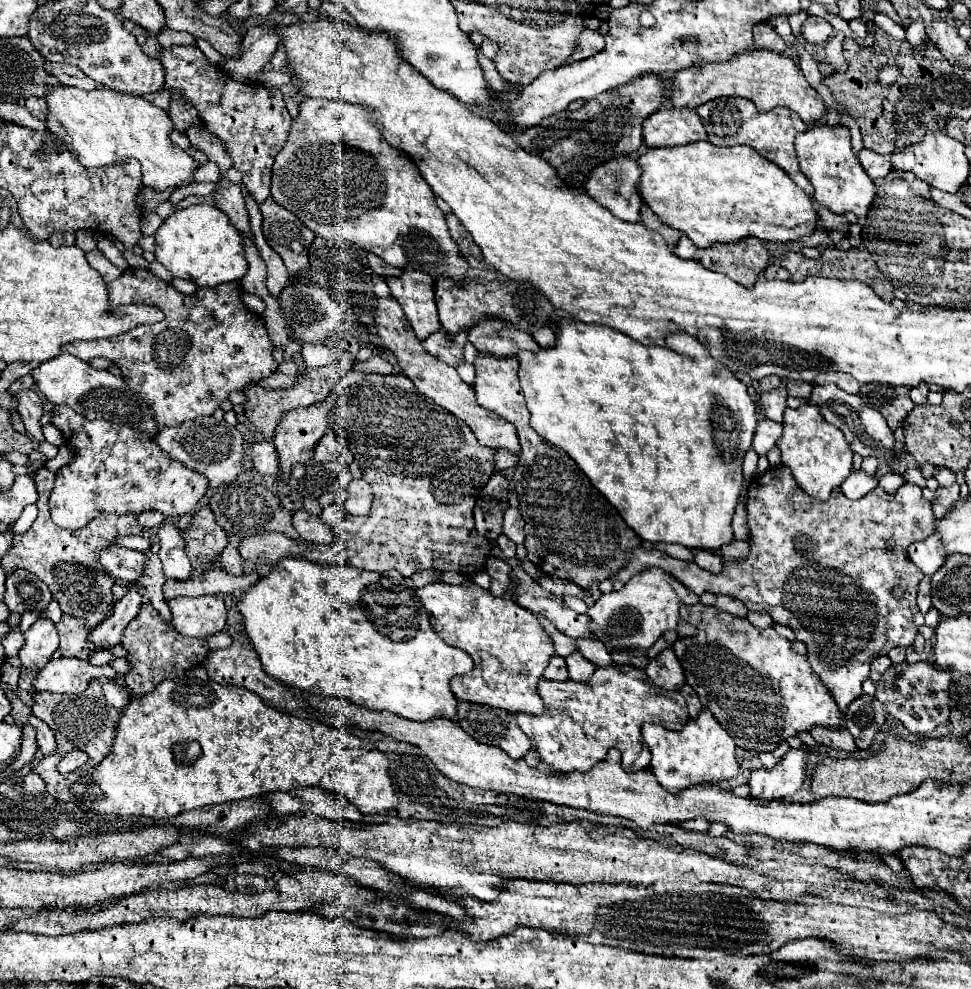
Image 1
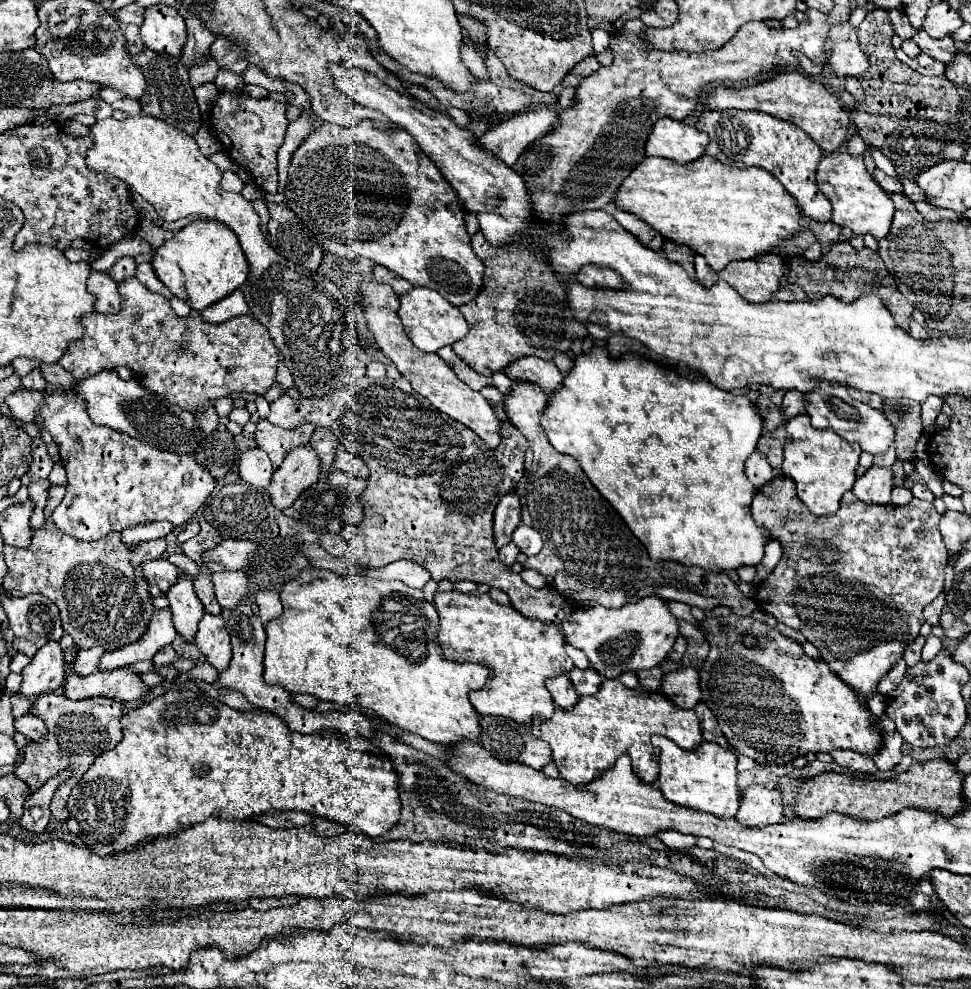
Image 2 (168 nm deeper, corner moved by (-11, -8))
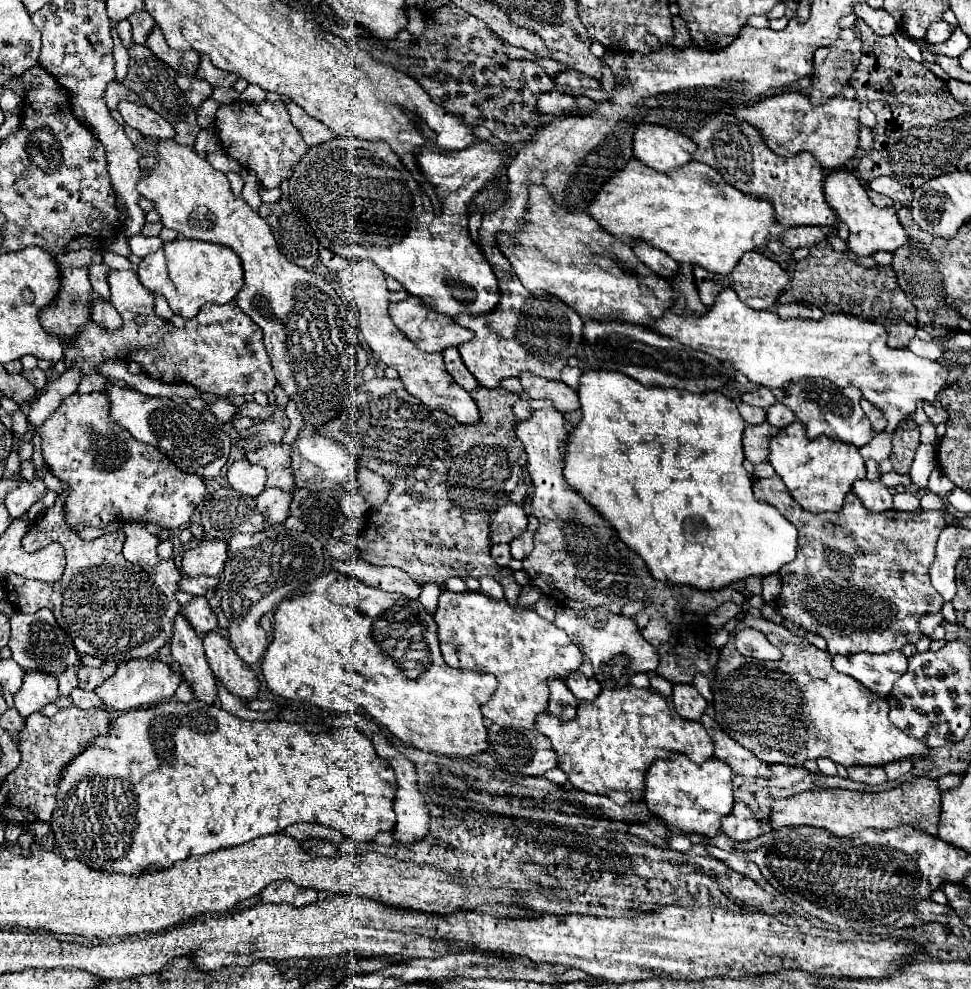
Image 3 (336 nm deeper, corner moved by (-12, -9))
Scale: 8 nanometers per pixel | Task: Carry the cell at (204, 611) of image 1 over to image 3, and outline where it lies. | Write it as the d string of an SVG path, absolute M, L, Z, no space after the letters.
M208 633L208 637L204 637L204 649L216 679L232 695L240 697L242 701L258 695L260 681L256 673L236 655L228 639L224 639L220 633Z

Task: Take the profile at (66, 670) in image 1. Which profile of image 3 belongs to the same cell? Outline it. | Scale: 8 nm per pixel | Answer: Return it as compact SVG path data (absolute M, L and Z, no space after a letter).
M132 659L122 665L118 665L116 673L104 681L96 689L96 695L104 701L106 707L120 709L120 711L130 711L130 709L142 709L142 707L152 707L158 705L170 697L174 697L178 685L182 683L182 677L172 671L170 665L158 661L158 659Z

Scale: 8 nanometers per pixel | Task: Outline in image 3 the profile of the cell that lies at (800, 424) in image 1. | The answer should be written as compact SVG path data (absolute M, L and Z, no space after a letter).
M800 421L780 429L780 433L770 439L768 463L788 487L792 499L810 513L840 511L842 501L852 491L854 481L866 477L864 457L858 447L844 441L832 441L830 437L808 439L804 437L804 425L800 425Z

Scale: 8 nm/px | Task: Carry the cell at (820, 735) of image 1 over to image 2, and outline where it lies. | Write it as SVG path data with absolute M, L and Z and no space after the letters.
M835 750L835 752L831 752L831 758L839 766L855 770L855 772L865 772L865 774L875 774L877 772L877 768L875 768L875 764L869 756L863 756L863 754L851 752L851 750Z

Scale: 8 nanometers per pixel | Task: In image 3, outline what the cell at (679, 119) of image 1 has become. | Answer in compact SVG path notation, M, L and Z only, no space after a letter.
M642 123L636 125L632 133L634 157L656 171L668 171L686 165L694 151L696 145L688 137L660 125Z

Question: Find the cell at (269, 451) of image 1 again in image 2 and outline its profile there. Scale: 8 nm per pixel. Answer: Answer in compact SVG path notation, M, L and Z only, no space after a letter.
M261 448L247 450L239 460L239 476L257 488L269 488L271 476L273 476L273 464Z

